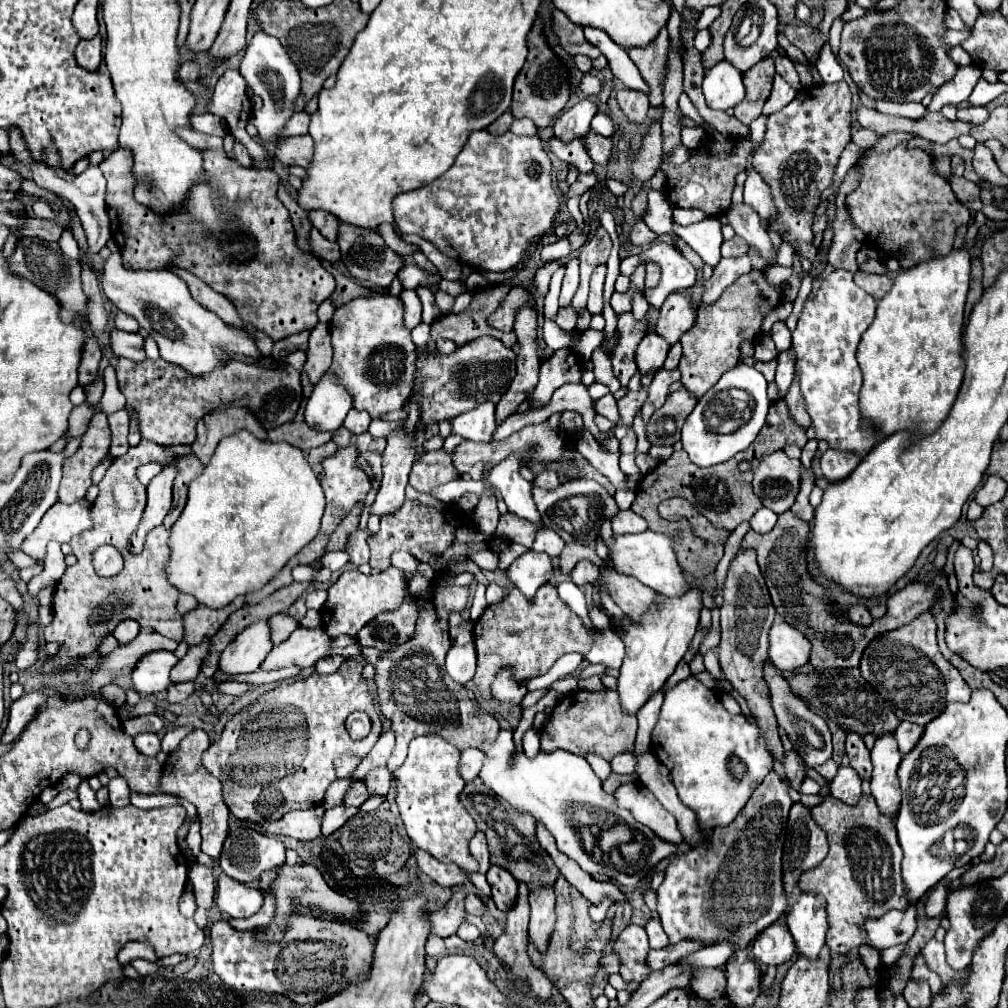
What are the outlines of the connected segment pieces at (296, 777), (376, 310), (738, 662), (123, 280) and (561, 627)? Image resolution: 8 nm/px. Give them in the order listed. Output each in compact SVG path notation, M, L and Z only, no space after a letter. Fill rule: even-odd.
M347 659L333 675L311 675L295 683L281 683L277 689L259 697L253 705L241 709L223 729L219 741L215 741L203 755L203 765L223 783L223 797L229 811L243 821L275 821L293 809L311 809L321 803L327 787L337 779L335 759L347 751L365 757L381 735L381 719L375 709L375 701L363 679L363 665L355 659ZM353 711L365 711L371 721L371 735L361 741L353 741L347 735L345 719Z
M377 295L353 299L341 305L331 323L333 365L345 387L351 391L353 407L367 411L373 419L389 413L389 409L403 409L415 381L417 351L411 341L411 329L403 323L403 303L393 295Z
M741 549L727 571L727 579L723 585L723 605L721 605L721 643L717 647L721 671L727 681L739 691L741 697L745 697L759 731L763 731L763 737L767 739L769 751L781 761L783 759L783 745L777 733L777 719L771 707L771 695L767 681L763 677L763 667L767 661L767 631L773 625L775 619L775 607L771 603L765 579L757 565L757 553Z
M115 251L105 261L101 283L103 293L117 309L135 317L143 329L153 331L151 335L159 345L159 353L169 363L183 365L191 369L191 373L205 373L223 365L227 353L241 353L253 359L261 357L259 351L255 351L255 343L251 343L243 331L227 327L215 313L195 303L187 283L171 271L129 271L123 267L119 251Z
M549 583L539 587L533 599L527 599L521 591L511 591L503 601L489 605L475 623L473 635L477 647L477 673L473 683L485 701L499 705L507 713L511 713L515 705L511 701L497 701L491 695L491 685L503 669L511 671L513 681L523 683L545 675L561 655L573 651L585 655L591 649L591 637L587 635L581 619L569 611L563 601L559 603L557 589Z

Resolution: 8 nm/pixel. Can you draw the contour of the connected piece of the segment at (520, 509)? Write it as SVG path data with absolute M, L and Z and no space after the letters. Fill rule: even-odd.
M511 455L511 459L505 459L503 463L499 463L499 467L493 467L491 473L487 475L487 479L469 481L467 493L475 493L477 497L481 497L485 485L489 483L493 489L501 491L501 497L507 503L511 513L539 525L541 515L533 501L533 493L531 493L533 485L519 475L519 467L521 467L519 457Z

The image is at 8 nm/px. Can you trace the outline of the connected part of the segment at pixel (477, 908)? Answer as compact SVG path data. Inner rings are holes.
M467 893L465 905L467 905L467 911L469 911L471 915L481 915L481 913L483 913L483 901L481 901L475 893Z

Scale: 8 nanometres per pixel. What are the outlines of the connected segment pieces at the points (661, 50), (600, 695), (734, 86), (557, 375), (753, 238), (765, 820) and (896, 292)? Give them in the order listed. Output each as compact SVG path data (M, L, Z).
M663 27L659 31L659 35L645 47L629 47L627 53L631 57L631 61L639 67L643 79L649 83L651 87L651 105L659 107L663 105L663 97L661 97L661 81L665 75L665 61L667 61L667 47L669 47L669 35L667 35L667 27Z
M616 690L575 691L571 695L565 695L555 705L553 715L545 723L545 729L539 731L541 749L547 753L563 749L563 751L571 751L581 757L585 757L587 753L595 753L595 755L603 757L605 761L611 761L619 753L633 751L637 728L637 717L621 711Z
M719 61L705 73L703 95L711 109L727 111L745 97L743 75L731 63Z
M559 349L553 353L553 357L541 365L541 373L539 373L539 383L535 387L535 391L529 397L529 405L531 407L543 407L549 403L551 395L555 389L559 389L561 385L567 383L581 383L581 359L575 353L575 363L573 367L569 365L569 357L573 353L569 353L571 349Z
M745 203L733 205L727 209L727 217L729 217L735 233L739 237L743 237L747 241L747 245L753 247L767 261L767 267L777 263L777 251L765 231L765 225L761 223L759 215L751 207L747 207Z
M775 771L767 775L767 779L753 791L747 807L737 815L735 823L727 827L715 827L711 833L711 851L687 851L675 855L671 865L667 867L665 879L657 889L657 913L661 917L663 929L669 935L671 943L681 939L707 939L707 943L715 941L731 941L735 953L731 961L727 961L727 997L737 1005L751 1005L759 995L759 979L761 971L749 961L745 947L753 939L751 935L759 935L763 929L773 925L779 917L785 915L789 901L783 895L781 881L781 851L785 841L785 825L789 817L789 809L793 799L789 797L789 779L779 777Z
M953 249L947 257L933 257L929 261L917 263L903 273L897 273L889 293L877 301L877 315L861 337L861 343L857 347L857 361L863 371L863 387L859 395L863 417L871 419L871 423L879 423L879 431L883 431L883 435L913 427L931 433L953 407L965 375L965 351L961 331L969 291L969 275L969 251Z

